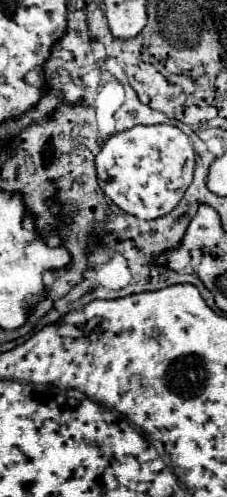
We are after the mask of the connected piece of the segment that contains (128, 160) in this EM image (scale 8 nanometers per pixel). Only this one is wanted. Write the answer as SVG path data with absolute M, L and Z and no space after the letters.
M137 125L108 139L95 158L99 185L103 193L125 213L157 219L183 199L193 181L195 153L191 139L173 125Z

